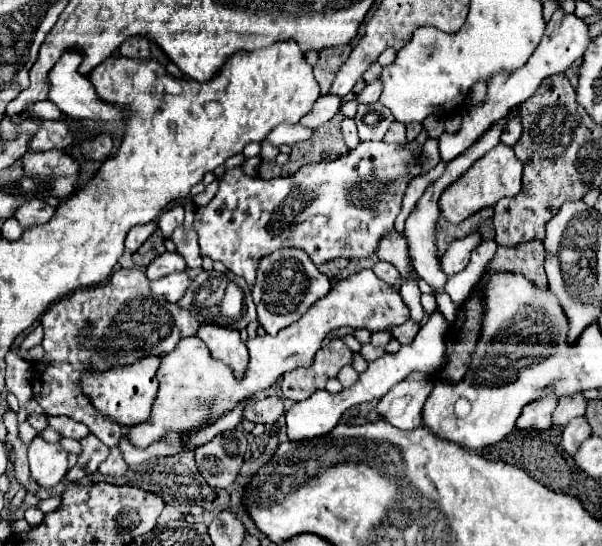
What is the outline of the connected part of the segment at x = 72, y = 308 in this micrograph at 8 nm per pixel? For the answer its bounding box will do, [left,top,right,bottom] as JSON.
[32,269,200,447]

